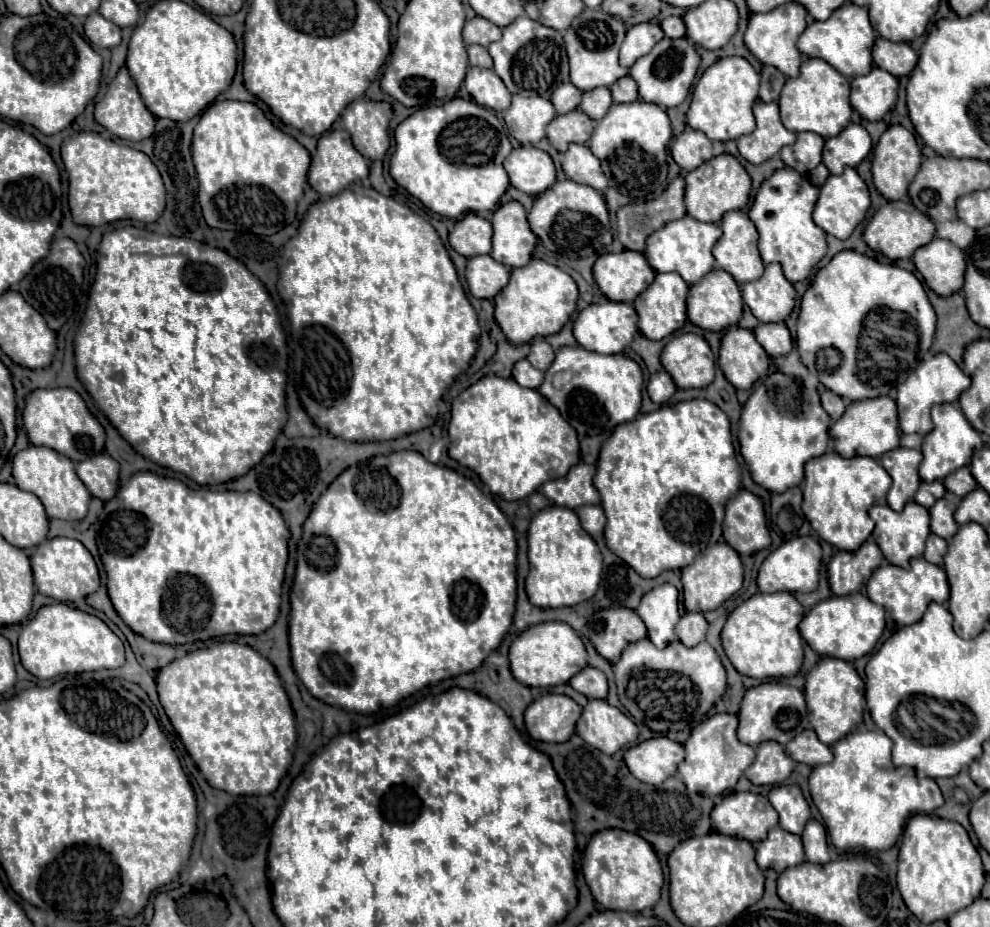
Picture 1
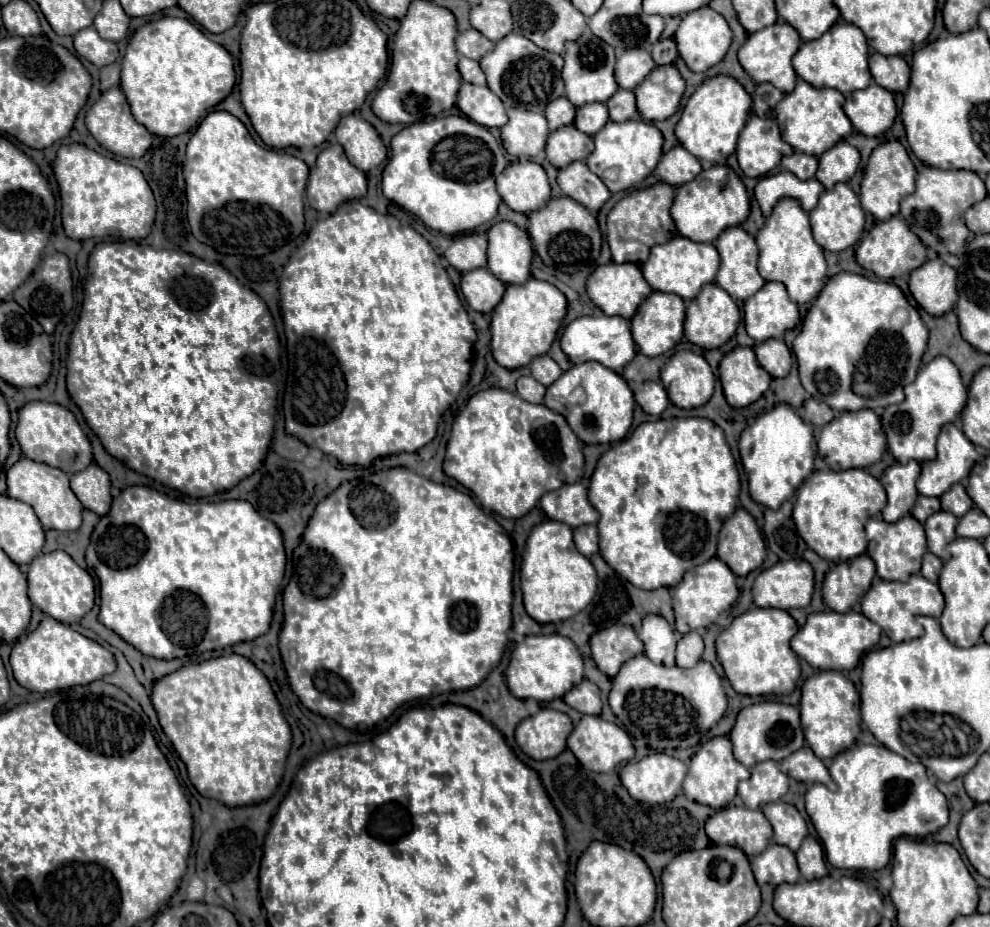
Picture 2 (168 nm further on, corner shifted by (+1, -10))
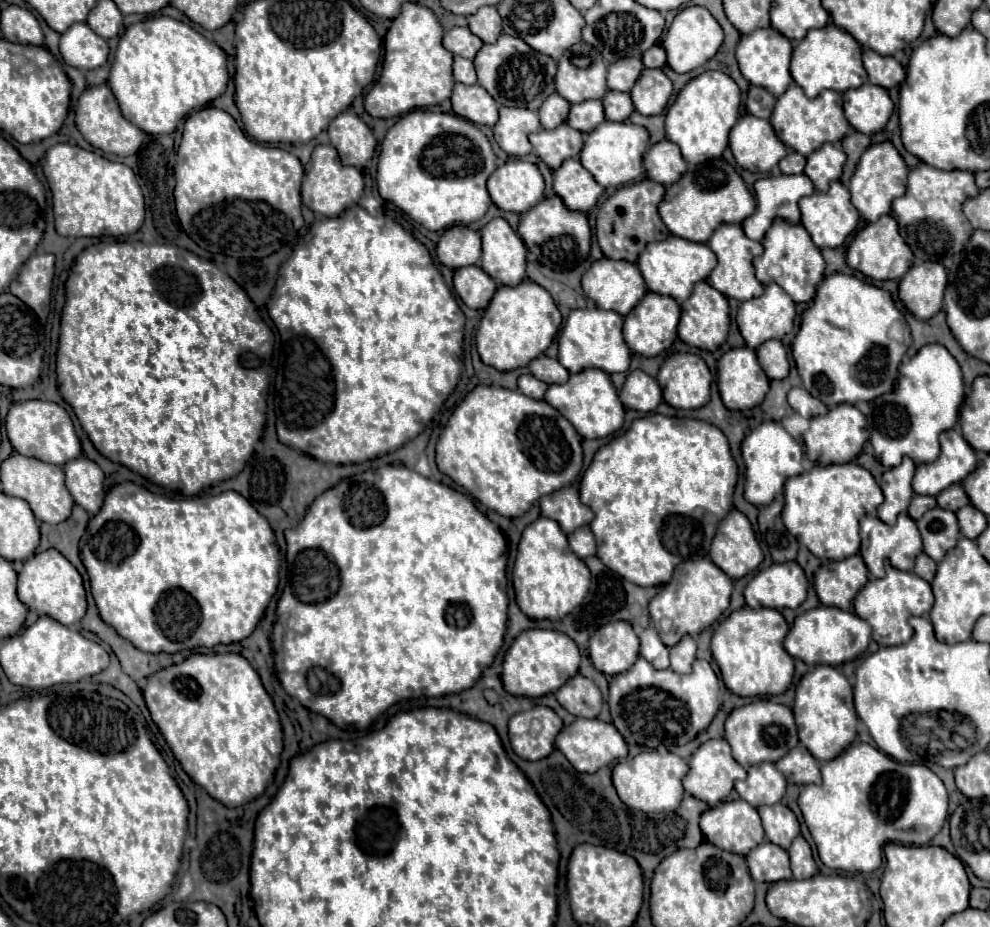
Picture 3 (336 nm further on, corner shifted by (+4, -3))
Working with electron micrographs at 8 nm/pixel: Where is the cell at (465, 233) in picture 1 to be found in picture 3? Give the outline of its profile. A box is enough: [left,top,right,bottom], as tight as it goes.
[436,225,480,269]

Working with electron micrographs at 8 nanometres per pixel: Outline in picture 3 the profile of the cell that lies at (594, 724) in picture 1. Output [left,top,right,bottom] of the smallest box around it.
[556,719,628,773]

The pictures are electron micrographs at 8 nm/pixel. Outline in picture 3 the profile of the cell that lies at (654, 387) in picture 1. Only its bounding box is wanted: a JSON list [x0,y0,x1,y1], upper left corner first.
[620,371,662,413]

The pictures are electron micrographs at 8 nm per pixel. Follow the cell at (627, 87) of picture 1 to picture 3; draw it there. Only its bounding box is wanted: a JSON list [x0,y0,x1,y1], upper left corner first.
[602,91,634,121]

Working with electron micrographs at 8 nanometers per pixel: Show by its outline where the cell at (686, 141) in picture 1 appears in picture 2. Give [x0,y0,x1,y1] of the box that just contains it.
[655,146,703,186]

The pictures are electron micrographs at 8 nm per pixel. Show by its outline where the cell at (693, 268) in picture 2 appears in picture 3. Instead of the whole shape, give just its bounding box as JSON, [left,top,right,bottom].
[638,235,716,303]

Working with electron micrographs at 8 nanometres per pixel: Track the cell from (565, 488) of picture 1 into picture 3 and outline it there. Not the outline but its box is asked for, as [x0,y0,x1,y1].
[540,487,594,533]

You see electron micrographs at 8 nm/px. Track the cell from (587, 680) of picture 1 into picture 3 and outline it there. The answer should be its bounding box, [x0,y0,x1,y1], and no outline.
[556,675,602,719]

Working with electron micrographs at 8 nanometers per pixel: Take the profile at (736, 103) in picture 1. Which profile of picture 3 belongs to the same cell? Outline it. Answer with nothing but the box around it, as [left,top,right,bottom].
[666,71,740,163]

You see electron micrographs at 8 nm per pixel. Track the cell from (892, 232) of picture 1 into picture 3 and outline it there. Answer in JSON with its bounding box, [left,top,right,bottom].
[846,215,914,281]

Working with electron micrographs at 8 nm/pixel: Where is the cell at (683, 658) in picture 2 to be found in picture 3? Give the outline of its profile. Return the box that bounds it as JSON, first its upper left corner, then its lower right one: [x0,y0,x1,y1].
[670,637,696,673]

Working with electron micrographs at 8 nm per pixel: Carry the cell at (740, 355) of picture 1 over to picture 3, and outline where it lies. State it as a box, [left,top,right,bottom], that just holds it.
[718,347,770,411]

